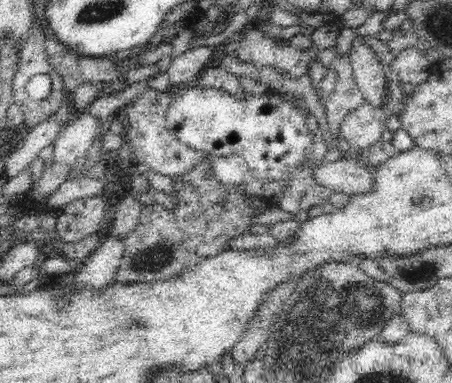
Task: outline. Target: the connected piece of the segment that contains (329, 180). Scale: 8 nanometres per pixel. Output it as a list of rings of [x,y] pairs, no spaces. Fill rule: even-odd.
[[[345,158],[315,166],[313,177],[321,185],[331,188],[333,192],[341,192],[349,196],[365,195],[375,188],[373,172],[370,168],[360,167],[355,160]]]

